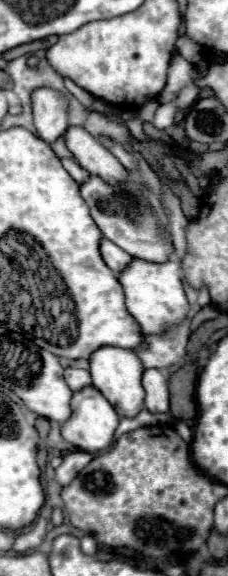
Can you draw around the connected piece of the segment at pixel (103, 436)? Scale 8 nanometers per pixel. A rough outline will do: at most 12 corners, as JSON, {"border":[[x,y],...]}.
{"border":[[97,388],[71,398],[61,434],[77,450],[113,444],[119,416]]}

